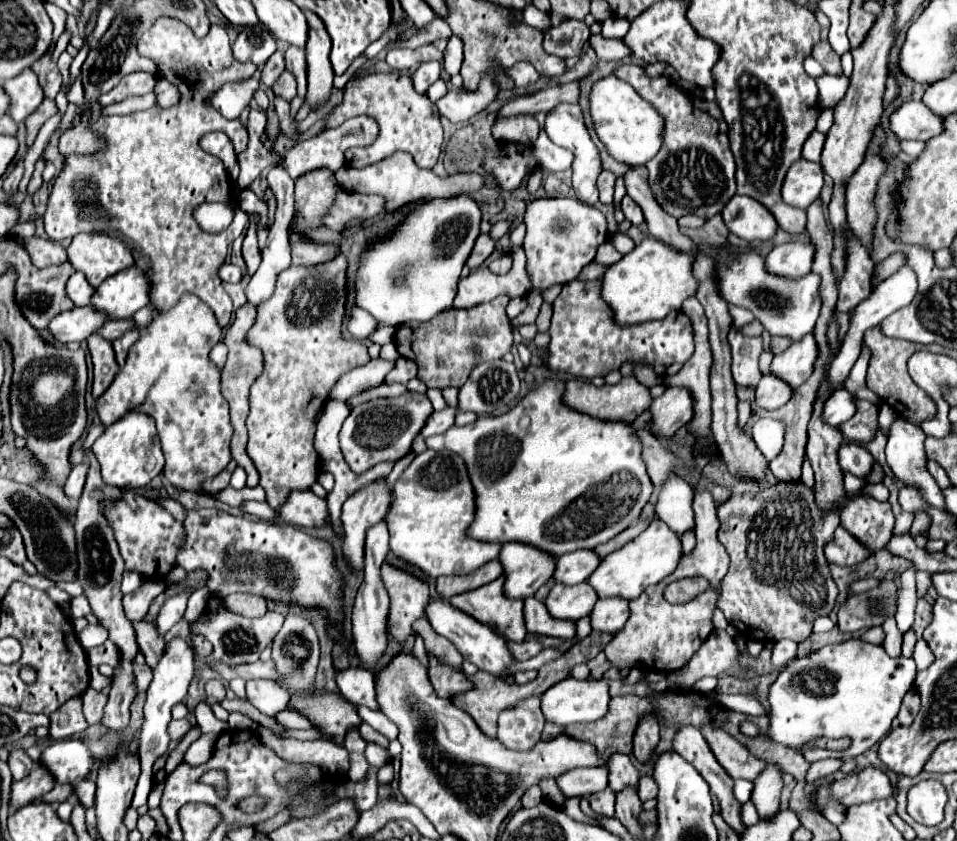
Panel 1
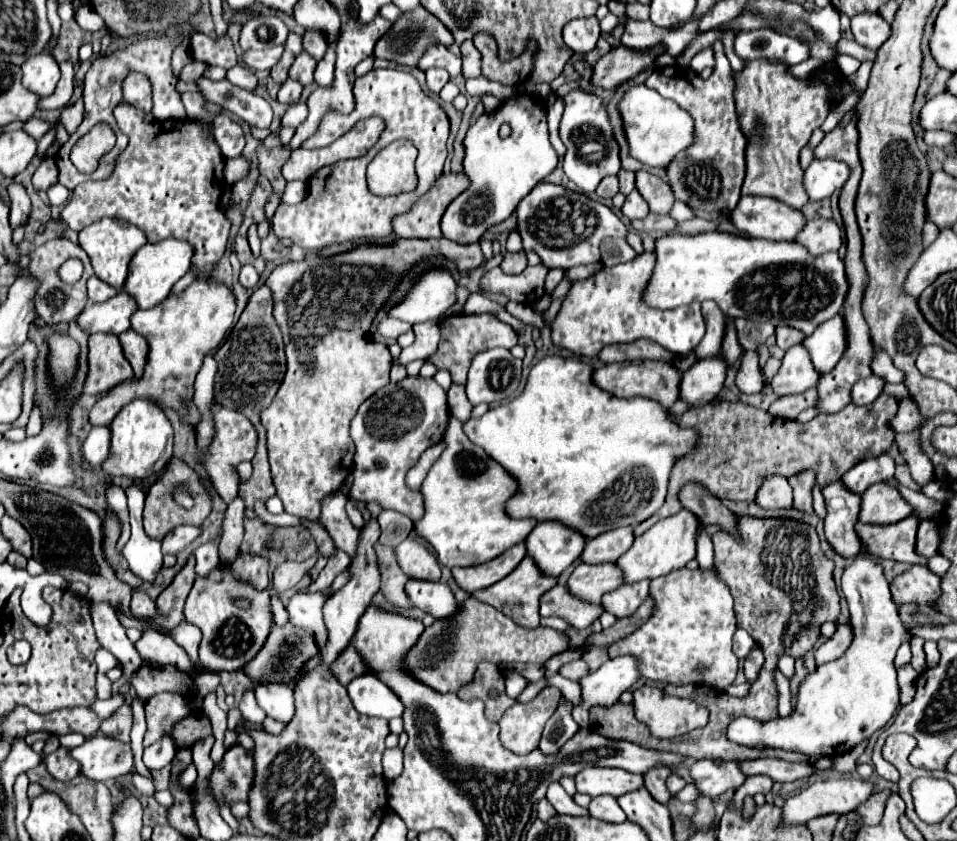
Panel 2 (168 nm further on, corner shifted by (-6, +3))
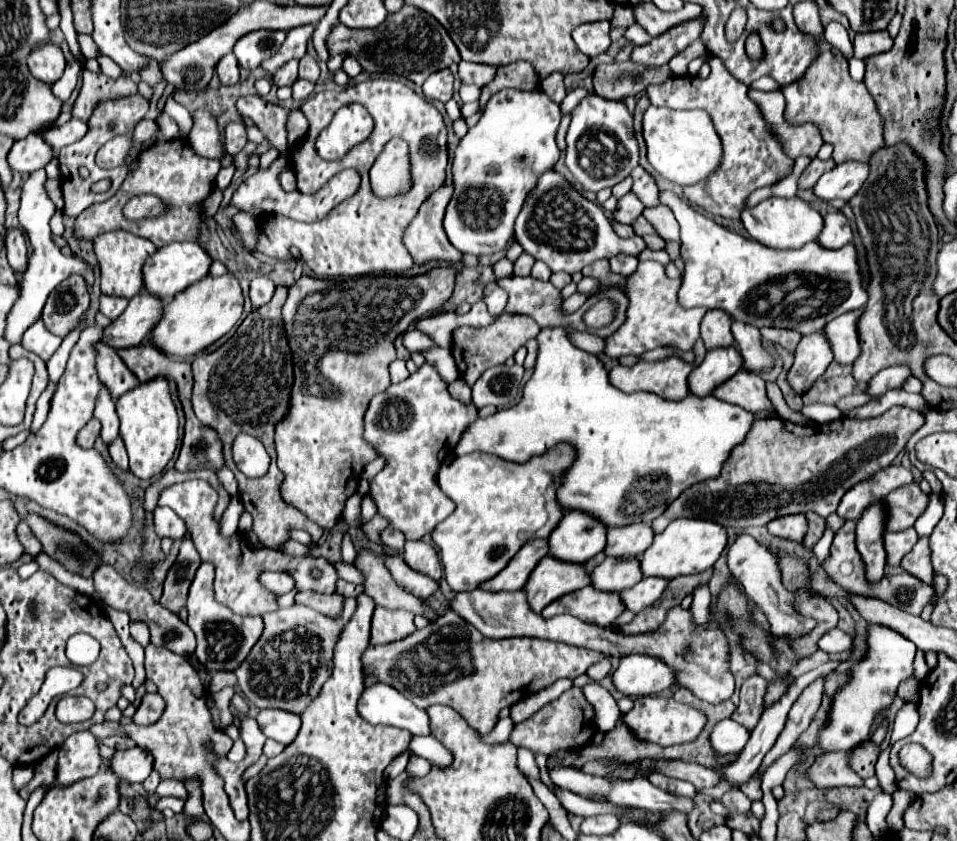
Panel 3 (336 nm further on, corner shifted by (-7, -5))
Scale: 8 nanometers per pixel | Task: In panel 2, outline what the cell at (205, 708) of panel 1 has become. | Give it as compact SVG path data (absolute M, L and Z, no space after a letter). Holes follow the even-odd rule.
M146 630L142 638L136 642L136 650L142 656L142 660L150 658L161 664L174 664L193 679L197 677L186 651L166 634L160 634L156 630Z

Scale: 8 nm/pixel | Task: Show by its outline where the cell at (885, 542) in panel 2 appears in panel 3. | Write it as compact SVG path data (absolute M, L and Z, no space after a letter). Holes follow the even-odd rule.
M907 528L901 532L885 532L885 550L887 550L887 564L899 566L901 558L917 544L915 528Z

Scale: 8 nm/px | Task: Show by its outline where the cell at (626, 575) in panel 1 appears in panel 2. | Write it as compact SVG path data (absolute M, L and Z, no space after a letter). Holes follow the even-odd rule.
M680 510L678 514L656 522L650 530L646 530L642 536L638 536L634 540L634 544L630 546L630 550L626 554L622 554L618 558L616 566L622 570L624 584L654 580L658 576L666 576L674 570L684 568L696 556L696 542L694 542L696 528L698 528L698 520L688 510Z

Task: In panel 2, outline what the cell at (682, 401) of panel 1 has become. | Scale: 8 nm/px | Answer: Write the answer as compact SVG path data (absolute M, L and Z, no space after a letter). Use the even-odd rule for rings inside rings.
M720 356L696 362L682 374L680 400L690 406L704 406L712 402L722 390L726 378L726 364Z

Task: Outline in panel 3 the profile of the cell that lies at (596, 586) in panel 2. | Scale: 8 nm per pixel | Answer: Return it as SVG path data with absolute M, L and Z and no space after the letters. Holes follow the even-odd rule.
M605 558L605 562L591 572L591 586L595 586L597 590L605 590L605 592L621 592L637 584L641 578L643 574L639 566L639 558Z

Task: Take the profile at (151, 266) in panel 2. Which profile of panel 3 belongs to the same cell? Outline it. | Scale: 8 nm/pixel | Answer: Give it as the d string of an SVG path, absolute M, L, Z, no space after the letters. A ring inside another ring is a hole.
M197 242L167 244L167 246L159 248L153 256L149 256L145 262L145 270L143 270L145 290L151 292L153 296L159 296L159 298L173 298L177 292L183 292L187 286L191 286L193 282L207 276L211 262L213 260L207 254L207 250L203 246L199 246Z

